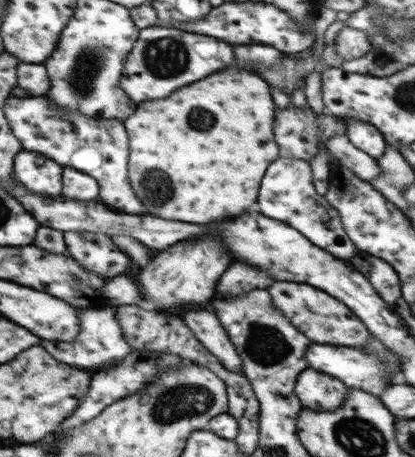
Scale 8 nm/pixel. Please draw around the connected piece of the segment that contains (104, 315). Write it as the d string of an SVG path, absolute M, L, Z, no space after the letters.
M108 306L106 310L94 310L94 308L78 308L78 318L80 318L80 334L72 342L50 342L42 340L40 344L46 348L50 356L64 364L72 366L82 366L82 368L106 368L110 366L110 360L118 364L122 358L132 354L132 348L122 336L122 329L116 320L118 307Z

